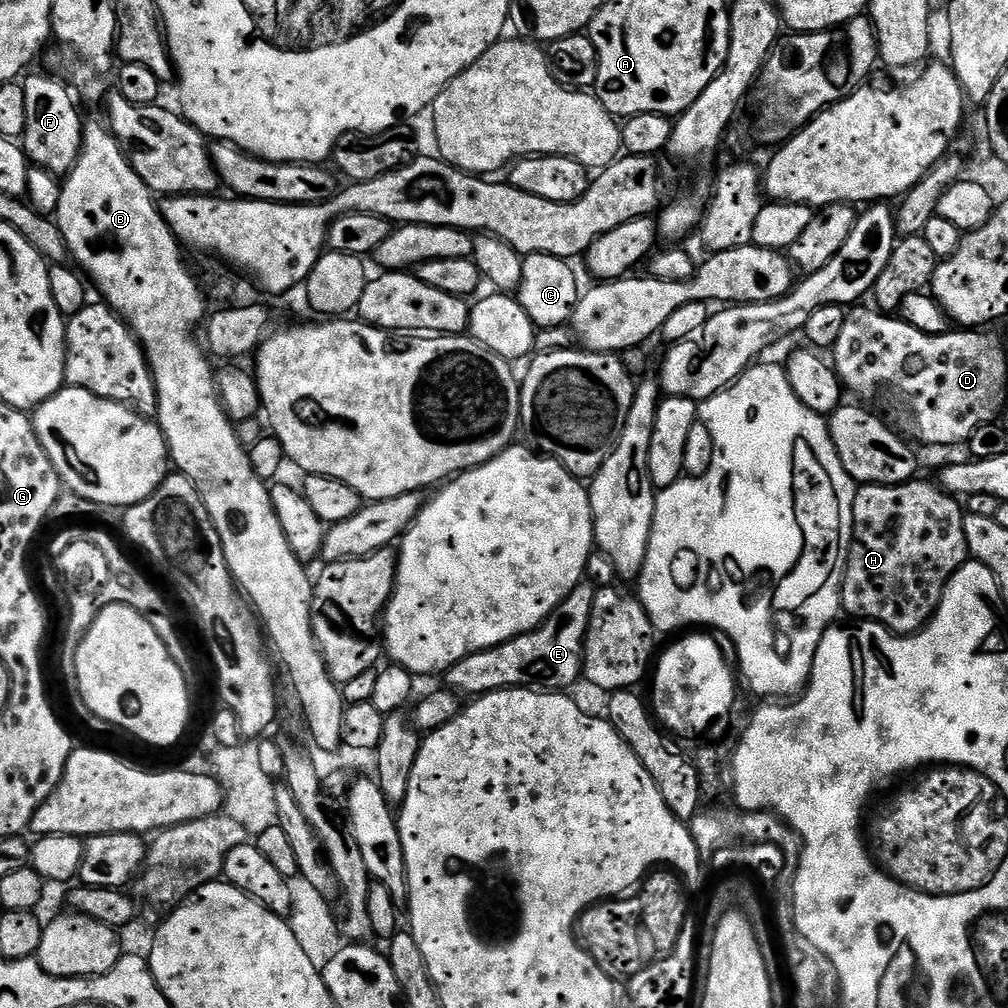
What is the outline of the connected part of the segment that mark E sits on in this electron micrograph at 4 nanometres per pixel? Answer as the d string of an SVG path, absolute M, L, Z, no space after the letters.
M582 582L578 586L574 586L574 590L570 590L570 594L540 627L522 634L510 642L502 642L498 646L462 658L462 662L450 666L448 671L443 673L442 680L448 683L445 685L449 689L455 690L464 698L484 696L487 692L497 692L503 688L536 688L539 686L544 690L571 689L574 683L581 679L584 671L584 639L590 626L590 614L594 606L595 593L596 588L591 583Z

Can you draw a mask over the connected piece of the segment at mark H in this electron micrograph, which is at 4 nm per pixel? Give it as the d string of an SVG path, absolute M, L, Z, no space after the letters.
M913 478L907 484L861 484L854 498L852 544L848 547L840 602L843 611L852 615L849 617L874 620L893 634L918 632L931 620L950 578L970 556L966 512L961 501L945 492L939 483L927 484L920 479Z

